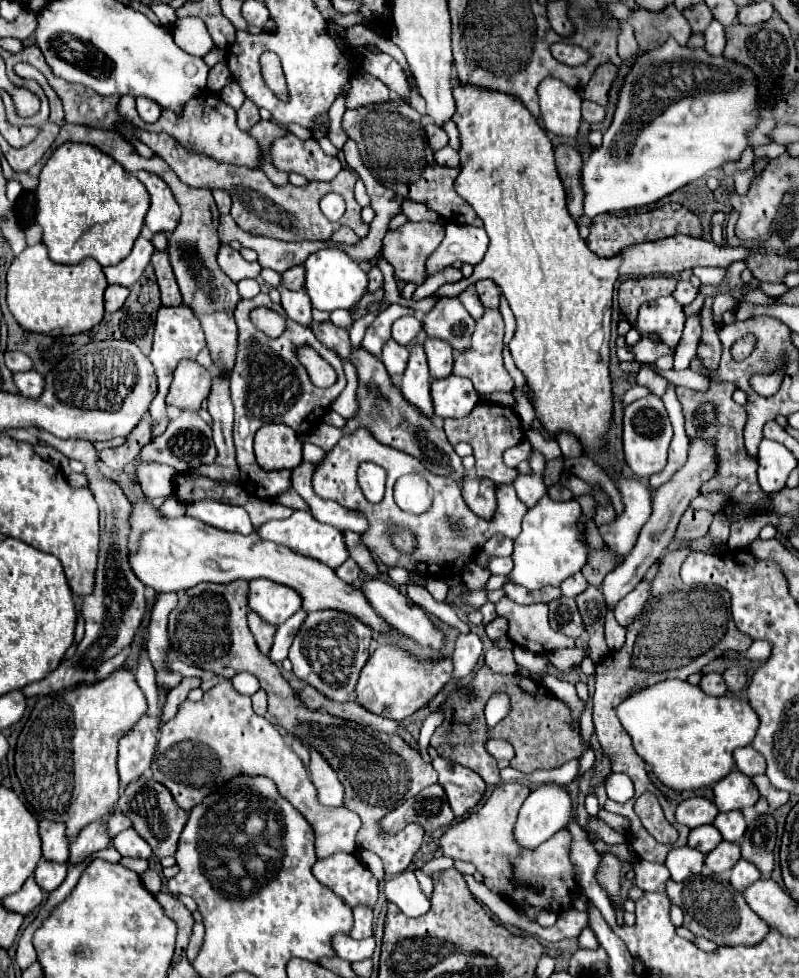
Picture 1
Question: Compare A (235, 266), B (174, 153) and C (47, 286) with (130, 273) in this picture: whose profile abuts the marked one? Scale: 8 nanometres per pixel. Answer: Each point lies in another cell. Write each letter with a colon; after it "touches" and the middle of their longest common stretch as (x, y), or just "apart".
A: apart
B: apart
C: touches (112, 284)

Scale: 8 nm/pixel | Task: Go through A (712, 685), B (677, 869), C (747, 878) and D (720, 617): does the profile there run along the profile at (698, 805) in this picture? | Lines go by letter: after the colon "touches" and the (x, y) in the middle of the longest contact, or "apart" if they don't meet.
A: apart
B: apart
C: apart
D: touches (677, 821)

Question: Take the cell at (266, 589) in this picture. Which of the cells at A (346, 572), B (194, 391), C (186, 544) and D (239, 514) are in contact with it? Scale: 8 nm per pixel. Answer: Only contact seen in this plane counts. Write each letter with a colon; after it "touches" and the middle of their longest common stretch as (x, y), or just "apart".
A: apart
B: apart
C: touches (281, 584)
D: apart

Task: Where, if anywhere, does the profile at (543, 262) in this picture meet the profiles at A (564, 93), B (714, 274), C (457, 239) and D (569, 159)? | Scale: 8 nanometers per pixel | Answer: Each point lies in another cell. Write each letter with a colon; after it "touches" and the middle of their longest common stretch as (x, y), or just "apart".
A: touches (542, 125)
B: touches (709, 266)
C: touches (487, 246)
D: touches (562, 186)

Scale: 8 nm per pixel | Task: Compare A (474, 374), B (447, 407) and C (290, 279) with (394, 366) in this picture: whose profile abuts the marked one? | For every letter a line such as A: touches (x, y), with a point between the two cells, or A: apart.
A: apart
B: apart
C: apart

